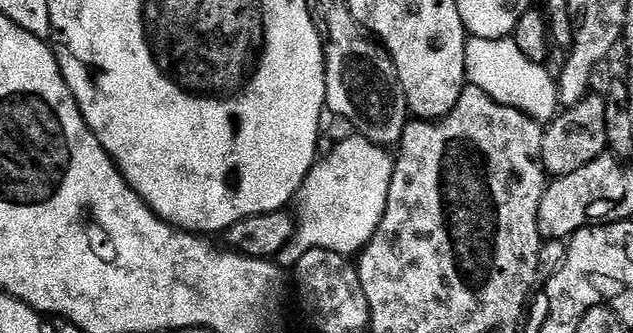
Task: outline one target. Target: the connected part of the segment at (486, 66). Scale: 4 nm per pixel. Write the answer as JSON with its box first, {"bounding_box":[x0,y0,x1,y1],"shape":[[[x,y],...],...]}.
{"bounding_box":[468,37,562,123],"shape":[[[472,37],[468,42],[468,81],[498,103],[514,107],[541,123],[555,121],[562,109],[558,81],[548,67],[531,61],[512,39],[491,41]]]}

